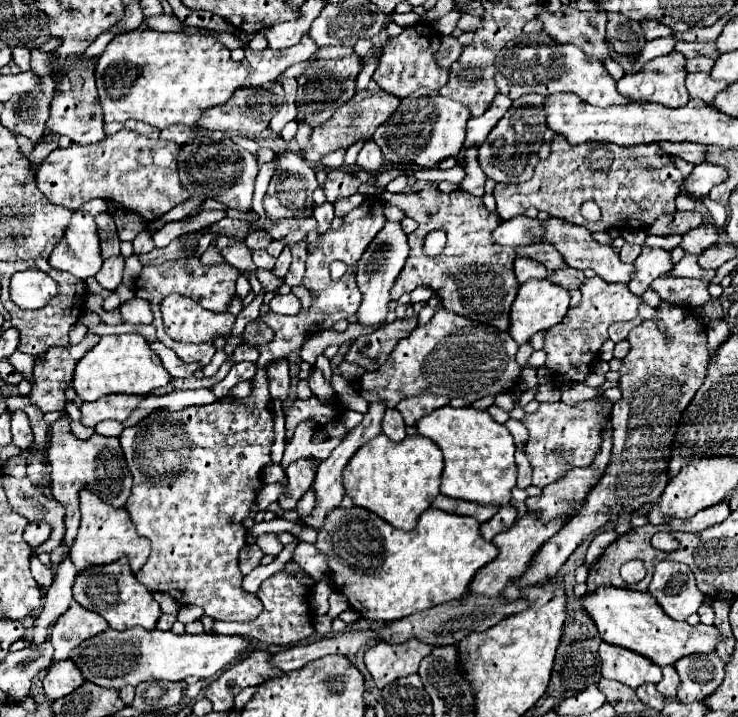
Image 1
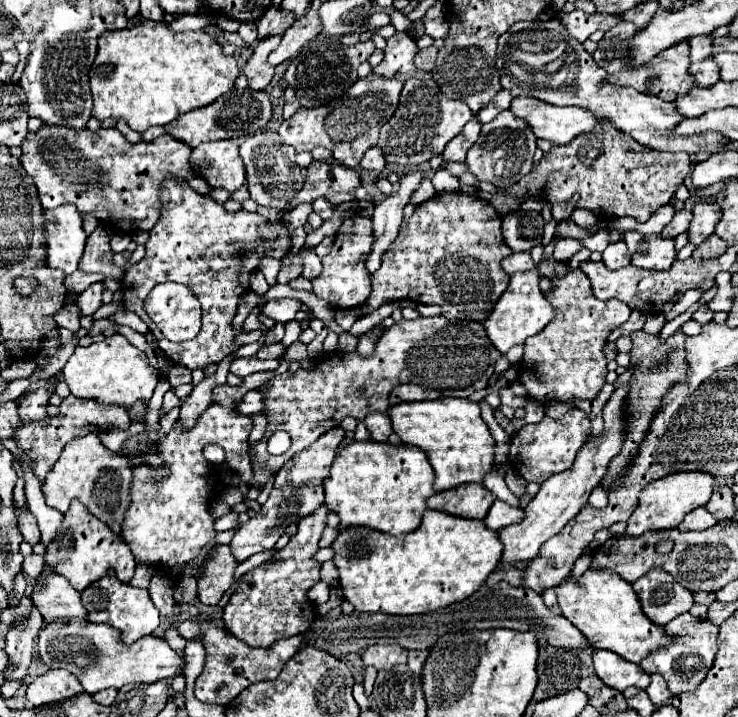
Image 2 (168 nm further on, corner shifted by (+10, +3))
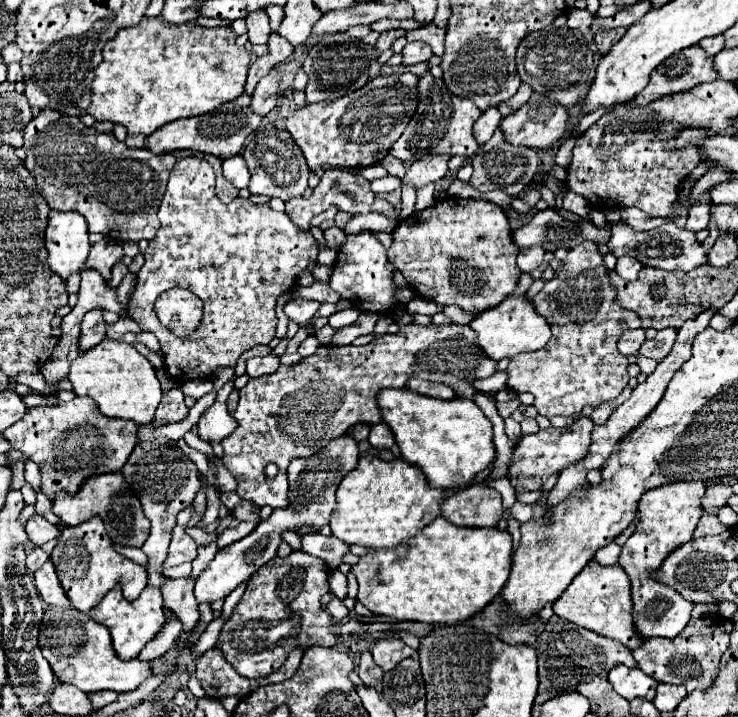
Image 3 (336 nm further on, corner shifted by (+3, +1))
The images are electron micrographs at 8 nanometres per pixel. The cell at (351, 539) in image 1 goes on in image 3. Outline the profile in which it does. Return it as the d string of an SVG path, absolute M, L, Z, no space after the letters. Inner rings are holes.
M438 516L408 542L388 550L368 550L352 572L360 584L358 602L370 612L392 620L416 620L428 624L456 624L494 600L502 592L512 566L512 536L498 528L460 528Z

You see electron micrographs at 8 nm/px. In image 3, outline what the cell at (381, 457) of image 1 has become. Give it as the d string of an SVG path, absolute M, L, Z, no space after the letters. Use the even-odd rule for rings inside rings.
M362 454L358 466L344 476L336 490L336 508L332 512L330 528L332 534L346 544L376 550L392 548L416 536L424 526L440 516L440 504L442 490L432 490L428 478L418 466L404 458L386 462L374 454Z

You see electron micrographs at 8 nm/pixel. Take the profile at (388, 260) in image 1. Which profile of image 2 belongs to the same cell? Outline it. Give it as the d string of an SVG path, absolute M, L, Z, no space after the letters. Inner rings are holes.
M413 170L405 176L401 176L397 190L389 198L385 198L383 202L379 202L375 206L375 214L373 214L375 242L373 242L373 250L367 258L369 274L379 270L383 254L395 242L395 238L399 234L401 220L403 220L403 208L407 206L407 202L411 200L415 190L419 188L421 180L423 180L423 174L419 170Z

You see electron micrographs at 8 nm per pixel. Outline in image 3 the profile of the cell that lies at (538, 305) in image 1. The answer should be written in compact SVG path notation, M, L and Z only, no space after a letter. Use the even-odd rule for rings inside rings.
M526 294L508 296L508 300L504 300L498 306L478 314L470 322L470 328L476 330L480 348L484 348L484 352L488 352L488 356L492 356L496 360L514 358L516 354L522 354L522 352L540 350L550 340L548 322L542 320L542 314L536 314L536 308L534 308L532 300Z

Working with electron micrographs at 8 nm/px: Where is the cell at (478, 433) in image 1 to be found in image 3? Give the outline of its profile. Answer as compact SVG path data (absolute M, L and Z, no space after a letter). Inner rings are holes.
M382 390L378 396L382 420L392 428L402 458L420 466L432 488L468 486L496 458L492 422L472 400L436 400L402 390Z

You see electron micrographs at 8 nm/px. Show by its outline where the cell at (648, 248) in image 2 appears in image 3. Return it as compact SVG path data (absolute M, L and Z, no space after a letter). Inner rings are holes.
M666 224L648 232L638 232L630 226L620 226L612 230L612 238L608 240L608 248L616 256L634 256L644 266L662 268L662 270L682 270L688 272L700 264L706 262L706 252L702 250L700 242L696 240L694 232L688 232L686 228L678 228L676 224Z

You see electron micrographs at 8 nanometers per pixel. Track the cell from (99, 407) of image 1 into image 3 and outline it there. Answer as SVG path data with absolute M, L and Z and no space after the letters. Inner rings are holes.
M76 396L70 402L30 408L4 432L4 438L10 440L12 448L24 452L38 464L42 472L42 490L50 500L54 500L56 492L66 490L72 494L82 480L96 472L122 470L138 442L136 430L138 426L132 420L108 418L100 414L98 406L90 398Z

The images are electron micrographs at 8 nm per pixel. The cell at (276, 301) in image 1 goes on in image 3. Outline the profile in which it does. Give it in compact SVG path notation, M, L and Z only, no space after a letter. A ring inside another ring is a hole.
M290 300L286 306L284 306L284 314L294 320L296 324L304 326L312 316L314 312L318 310L320 302L314 302L314 300Z

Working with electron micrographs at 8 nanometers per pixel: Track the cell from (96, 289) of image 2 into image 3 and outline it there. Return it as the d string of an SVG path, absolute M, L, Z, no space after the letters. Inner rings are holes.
M94 308L88 312L82 320L82 332L80 332L80 348L90 350L92 346L106 340L106 322L104 322L104 310Z

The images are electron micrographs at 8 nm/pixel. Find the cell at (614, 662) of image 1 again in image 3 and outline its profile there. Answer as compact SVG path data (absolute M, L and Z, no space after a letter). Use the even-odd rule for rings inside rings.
M616 664L608 672L608 682L626 700L634 700L638 696L646 700L654 700L658 686L658 682L648 678L644 672L640 672L640 668L628 668L624 664Z

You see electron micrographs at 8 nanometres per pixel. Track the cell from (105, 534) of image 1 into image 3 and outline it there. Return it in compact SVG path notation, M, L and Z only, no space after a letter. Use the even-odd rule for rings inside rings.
M94 516L76 526L64 526L60 530L58 544L52 550L50 558L70 602L74 604L74 608L82 612L88 612L92 606L96 606L100 596L104 596L116 584L122 584L122 592L126 600L134 600L136 596L140 596L140 592L148 584L146 568L114 550L114 544L106 534L106 528L100 516Z

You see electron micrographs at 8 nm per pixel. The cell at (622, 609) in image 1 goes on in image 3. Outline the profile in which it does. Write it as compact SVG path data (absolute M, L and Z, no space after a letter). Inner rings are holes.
M590 562L576 580L560 594L560 598L552 604L554 612L582 628L588 628L600 636L618 640L630 650L636 650L644 644L644 638L636 632L634 620L632 620L632 596L630 596L630 578L628 574L618 566L600 566L598 562Z

